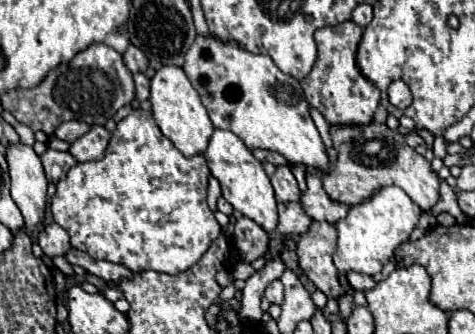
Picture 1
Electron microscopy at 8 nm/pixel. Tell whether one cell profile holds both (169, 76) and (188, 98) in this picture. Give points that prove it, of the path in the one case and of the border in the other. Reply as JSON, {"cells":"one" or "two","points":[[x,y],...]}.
{"cells":"one","points":[[177,95]]}

